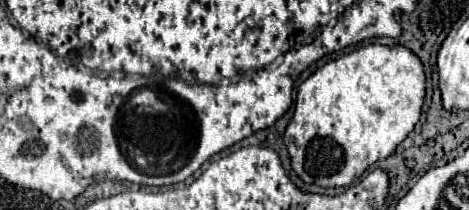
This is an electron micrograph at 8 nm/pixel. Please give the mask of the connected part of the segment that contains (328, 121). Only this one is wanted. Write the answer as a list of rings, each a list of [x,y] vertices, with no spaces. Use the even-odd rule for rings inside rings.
[[[365,45],[337,59],[327,61],[315,73],[311,73],[297,91],[295,113],[285,129],[285,145],[291,157],[295,173],[305,183],[317,183],[321,187],[345,187],[359,179],[365,169],[379,159],[389,157],[397,145],[413,131],[421,117],[425,99],[425,69],[421,59],[403,45]]]

